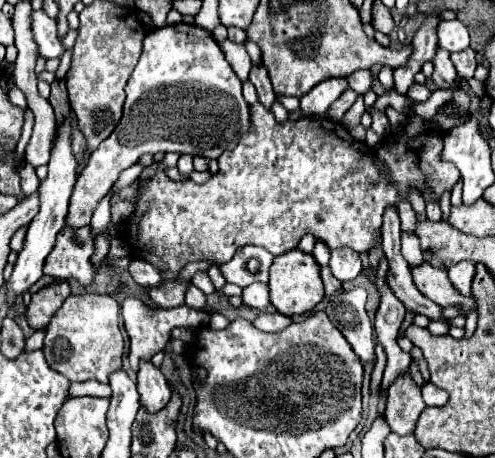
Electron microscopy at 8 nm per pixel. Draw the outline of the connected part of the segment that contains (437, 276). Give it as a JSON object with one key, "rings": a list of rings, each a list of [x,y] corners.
{"rings":[[[428,262],[424,264],[418,264],[418,266],[410,266],[412,270],[412,278],[414,278],[414,284],[416,288],[426,296],[430,298],[432,302],[436,302],[438,306],[456,306],[456,304],[462,304],[464,308],[464,314],[476,306],[474,298],[472,296],[462,296],[454,290],[454,286],[450,284],[448,280],[448,274],[444,270],[438,270],[438,268],[432,268]]]}

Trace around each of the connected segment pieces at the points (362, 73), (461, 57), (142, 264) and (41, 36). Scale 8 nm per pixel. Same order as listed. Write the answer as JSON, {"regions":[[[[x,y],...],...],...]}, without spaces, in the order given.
{"regions":[[[[369,69],[358,70],[347,77],[349,87],[357,94],[365,94],[371,89],[373,76]]],[[[466,48],[464,52],[456,52],[452,54],[452,62],[458,70],[458,76],[462,80],[470,80],[474,76],[474,70],[476,70],[476,54],[472,48]]],[[[131,258],[128,270],[134,281],[141,286],[159,286],[162,283],[158,269],[144,260]]],[[[36,10],[32,14],[32,28],[34,28],[34,40],[38,42],[40,56],[48,60],[48,58],[60,58],[64,54],[66,48],[58,38],[56,20],[46,16],[46,12]]]]}

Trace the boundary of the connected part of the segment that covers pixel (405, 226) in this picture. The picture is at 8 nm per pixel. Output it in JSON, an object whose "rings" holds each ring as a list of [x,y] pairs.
{"rings":[[[398,204],[398,212],[400,212],[400,220],[402,220],[402,230],[404,232],[414,232],[414,222],[416,222],[416,212],[412,210],[412,206],[406,204]]]}

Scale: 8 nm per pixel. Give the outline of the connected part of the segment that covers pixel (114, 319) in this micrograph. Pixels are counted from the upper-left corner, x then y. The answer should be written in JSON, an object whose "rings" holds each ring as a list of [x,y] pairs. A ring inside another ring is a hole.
{"rings":[[[68,296],[46,328],[44,356],[48,366],[68,380],[108,382],[108,376],[122,368],[124,340],[118,328],[118,312],[120,306],[112,296]]]}

